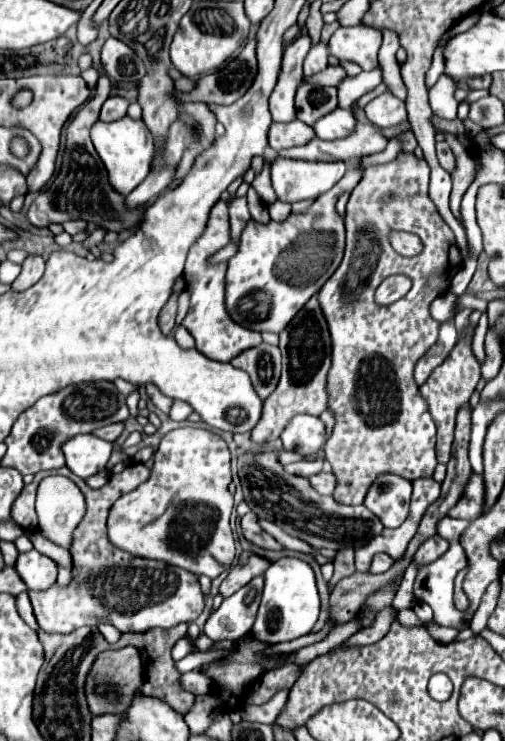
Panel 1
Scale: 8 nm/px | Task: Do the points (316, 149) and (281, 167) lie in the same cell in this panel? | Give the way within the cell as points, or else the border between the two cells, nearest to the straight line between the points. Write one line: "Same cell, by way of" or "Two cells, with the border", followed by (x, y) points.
Two cells, with the border (278, 157), (289, 157), (292, 159), (323, 162), (341, 161), (346, 163)

